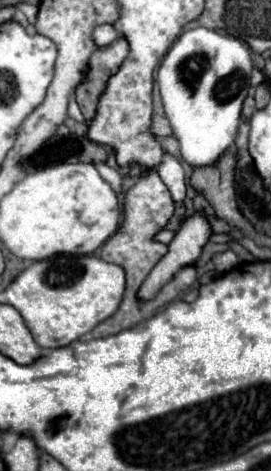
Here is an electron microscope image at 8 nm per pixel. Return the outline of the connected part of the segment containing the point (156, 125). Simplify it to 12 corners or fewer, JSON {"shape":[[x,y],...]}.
{"shape":[[154,99],[150,131],[154,135],[172,135],[164,115],[162,101]]}

